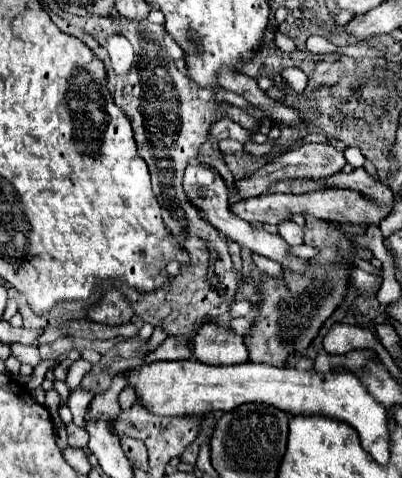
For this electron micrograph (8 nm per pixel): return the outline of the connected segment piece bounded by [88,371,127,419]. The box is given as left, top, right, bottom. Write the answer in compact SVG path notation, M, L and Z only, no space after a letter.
M126 371L118 373L112 381L110 388L96 395L88 406L88 410L96 419L102 413L109 413L109 410L120 410L118 397L127 384Z

